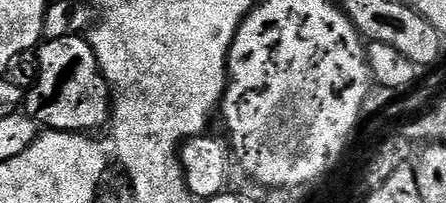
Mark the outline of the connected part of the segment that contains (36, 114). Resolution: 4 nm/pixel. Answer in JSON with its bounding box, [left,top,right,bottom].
[23,33,111,134]

